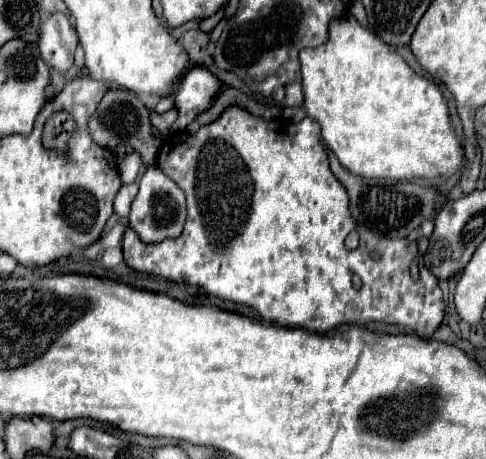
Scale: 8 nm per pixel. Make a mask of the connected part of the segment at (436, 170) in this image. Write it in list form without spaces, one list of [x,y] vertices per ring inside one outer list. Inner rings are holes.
[[[353,16],[335,20],[329,28],[329,40],[317,48],[305,48],[299,54],[307,116],[321,124],[323,142],[335,152],[341,166],[357,176],[411,180],[453,176],[467,166],[467,156],[459,136],[453,130],[449,104],[435,82],[415,74],[407,62],[373,32],[363,28]]]

